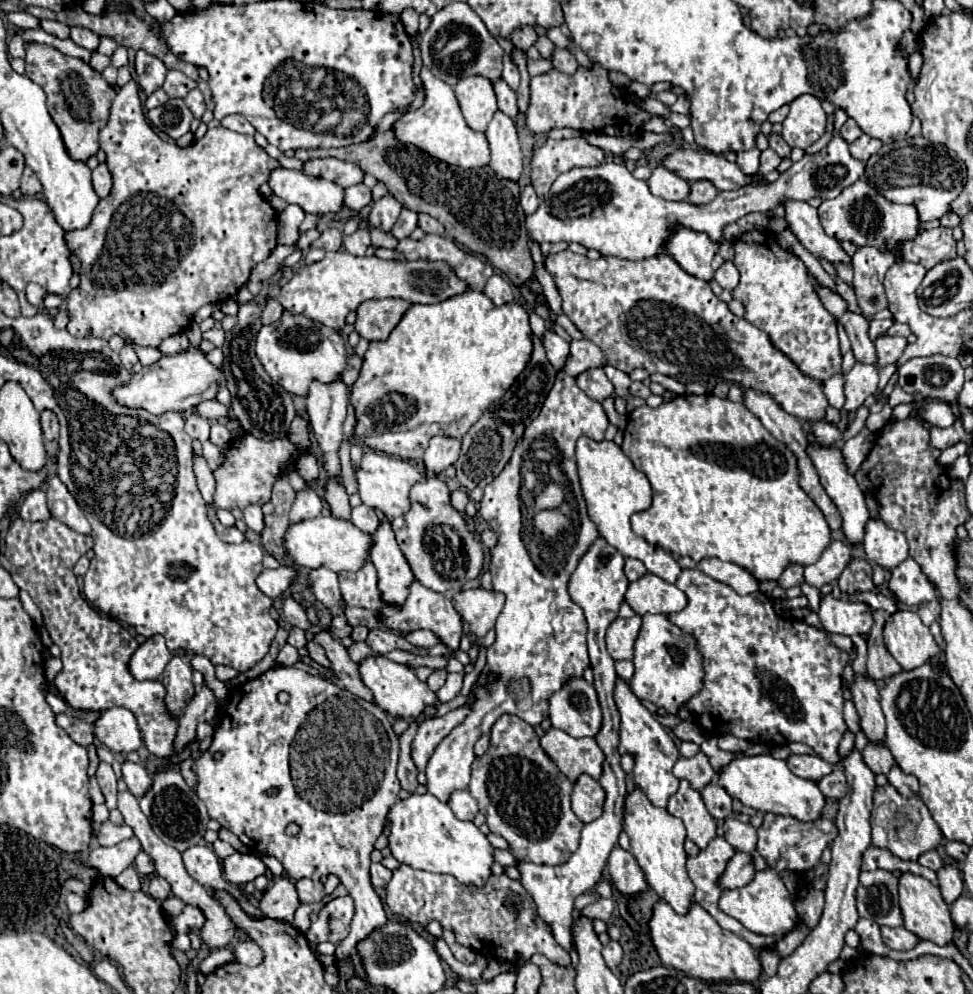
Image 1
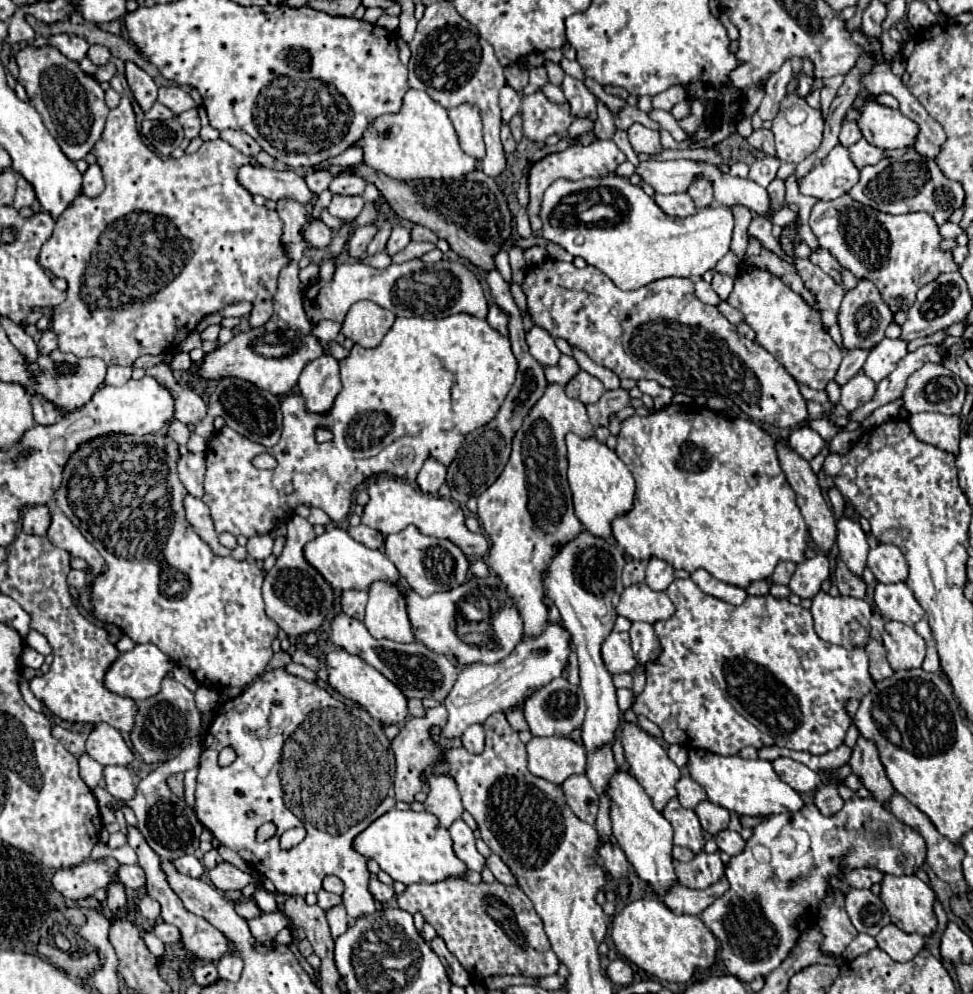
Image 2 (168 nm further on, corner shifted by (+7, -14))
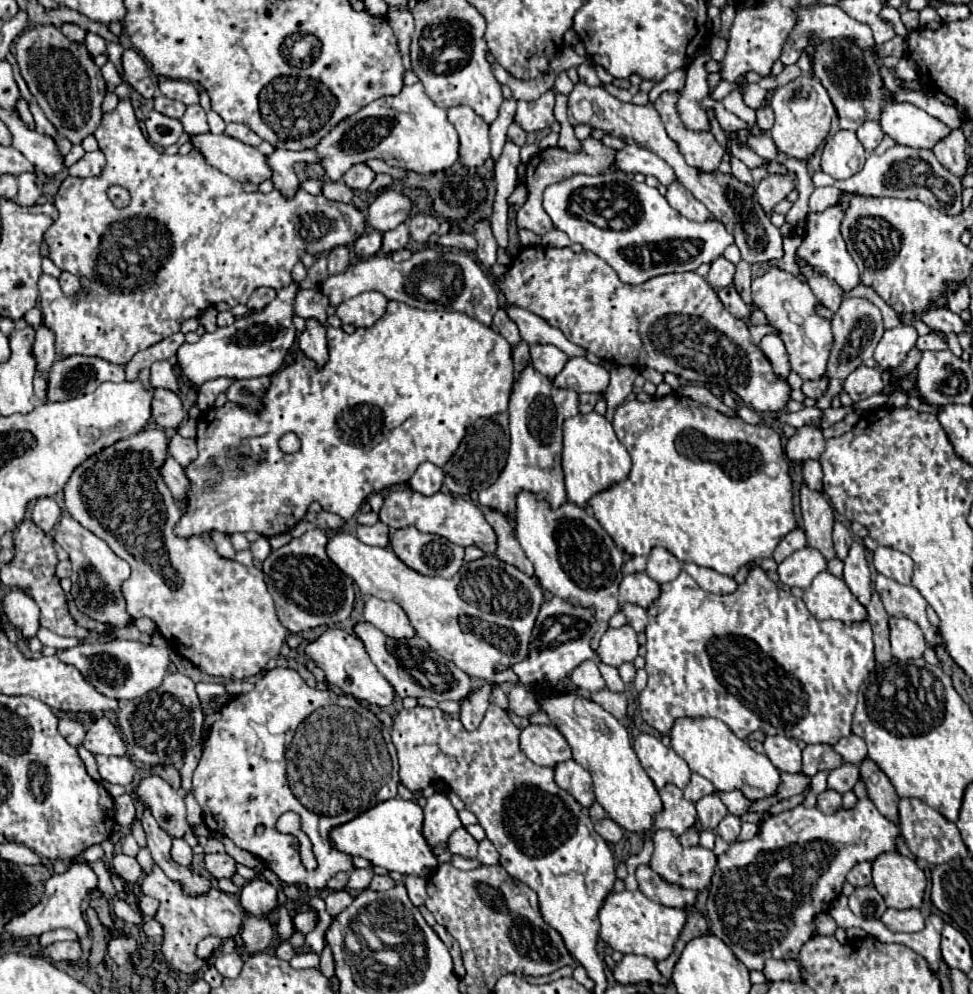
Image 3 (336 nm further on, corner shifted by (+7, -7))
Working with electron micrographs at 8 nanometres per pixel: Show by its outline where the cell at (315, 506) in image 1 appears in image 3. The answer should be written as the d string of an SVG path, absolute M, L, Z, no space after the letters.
M311 529L281 549L271 551L271 555L263 561L265 583L275 599L279 621L293 633L337 625L353 611L353 581L329 559L327 541L329 537L323 529Z

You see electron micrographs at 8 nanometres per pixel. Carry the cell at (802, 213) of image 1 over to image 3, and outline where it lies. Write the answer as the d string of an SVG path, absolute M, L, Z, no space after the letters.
M625 145L623 149L615 151L613 167L623 173L641 173L641 175L655 175L661 185L671 185L675 181L675 173L663 159L655 153L639 147L639 145Z

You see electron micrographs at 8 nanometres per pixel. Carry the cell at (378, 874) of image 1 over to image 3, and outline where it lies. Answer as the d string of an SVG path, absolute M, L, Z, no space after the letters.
M375 875L369 887L371 887L373 891L389 891L391 887L395 887L395 881L393 881L389 875Z

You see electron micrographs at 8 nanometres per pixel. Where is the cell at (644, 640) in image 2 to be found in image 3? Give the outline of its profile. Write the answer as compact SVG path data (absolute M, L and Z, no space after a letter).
M625 603L625 605L621 605L621 613L627 617L629 625L631 625L637 633L645 631L645 627L647 627L647 611L645 611L643 607L633 605L633 603Z

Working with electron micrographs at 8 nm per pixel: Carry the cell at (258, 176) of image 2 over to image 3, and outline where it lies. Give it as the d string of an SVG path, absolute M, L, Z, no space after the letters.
M201 133L193 135L191 143L197 151L201 151L209 165L241 183L253 181L255 185L259 185L261 181L271 179L271 169L267 167L265 155L235 137L229 137L225 133Z

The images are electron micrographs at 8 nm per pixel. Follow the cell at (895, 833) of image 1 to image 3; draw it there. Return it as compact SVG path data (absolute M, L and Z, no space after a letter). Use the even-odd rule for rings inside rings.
M861 799L857 801L857 805L853 809L839 809L835 815L823 815L819 809L805 809L803 805L795 807L795 809L789 809L789 811L783 811L783 813L777 813L773 817L769 817L767 821L763 821L759 825L759 833L751 839L751 841L735 841L723 855L719 855L717 859L717 873L713 875L711 879L711 887L709 887L709 897L707 897L707 917L711 919L711 933L717 935L719 939L723 939L723 943L727 943L731 947L731 951L735 953L735 957L747 965L747 969L757 969L761 971L763 969L763 963L767 959L795 959L795 955L799 953L799 947L811 939L811 935L815 935L815 925L813 925L813 919L819 915L819 913L825 913L829 911L833 899L837 899L843 883L845 883L845 877L847 873L861 861L873 861L877 855L881 855L883 851L895 851L895 837L899 835L899 827L895 823L891 823L889 819L885 819L877 807L869 801L869 799ZM765 889L769 889L775 897L783 899L783 901L767 901L765 899Z

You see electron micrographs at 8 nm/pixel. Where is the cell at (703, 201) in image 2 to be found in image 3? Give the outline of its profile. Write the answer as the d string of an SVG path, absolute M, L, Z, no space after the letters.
M663 91L655 101L667 133L675 139L693 167L703 167L703 171L715 171L723 159L723 147L717 143L711 131L691 131L685 127L677 113L677 101L681 91Z

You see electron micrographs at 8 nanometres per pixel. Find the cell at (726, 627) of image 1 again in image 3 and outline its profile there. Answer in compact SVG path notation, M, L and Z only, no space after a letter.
M753 563L749 567L749 575L745 579L745 583L737 585L737 591L729 593L729 595L713 595L703 591L685 571L679 573L679 577L675 581L663 583L661 585L661 595L649 605L647 609L649 615L649 623L647 623L647 655L645 655L645 669L649 673L649 681L647 687L639 693L639 709L643 719L655 727L659 733L667 735L671 729L671 723L677 717L695 717L695 715L703 715L703 717L717 717L721 719L739 739L745 739L749 733L753 731L763 731L765 735L787 735L791 739L801 739L805 743L821 743L821 745L835 745L841 737L849 737L851 735L851 719L855 713L855 703L857 703L857 689L861 687L863 679L873 671L875 667L875 657L873 657L873 633L871 633L871 625L869 621L859 621L855 625L845 625L843 621L819 621L815 619L805 603L797 597L793 597L791 593L785 593L783 589L779 589L769 577L767 573Z

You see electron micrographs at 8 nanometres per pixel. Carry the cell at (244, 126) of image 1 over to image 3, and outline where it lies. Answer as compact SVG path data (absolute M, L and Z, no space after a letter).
M229 123L227 129L225 129L225 133L231 135L231 137L235 137L235 139L239 139L239 141L243 141L243 143L247 143L247 145L251 145L251 147L259 147L259 143L261 143L261 137L257 137L243 123Z

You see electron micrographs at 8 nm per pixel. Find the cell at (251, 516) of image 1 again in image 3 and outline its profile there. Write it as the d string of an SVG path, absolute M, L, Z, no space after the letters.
M259 537L255 543L251 543L251 553L257 561L265 561L267 555L271 553L271 545L269 545L269 539L267 537Z

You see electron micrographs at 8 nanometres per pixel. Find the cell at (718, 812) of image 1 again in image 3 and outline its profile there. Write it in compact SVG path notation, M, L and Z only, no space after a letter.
M715 793L699 799L695 805L697 805L697 819L701 827L709 831L713 831L721 823L721 819L727 815L727 807L723 807L721 799Z

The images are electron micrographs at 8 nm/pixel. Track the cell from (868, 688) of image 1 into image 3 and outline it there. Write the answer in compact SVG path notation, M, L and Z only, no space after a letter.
M863 759L859 763L859 773L861 773L863 783L867 785L869 799L875 803L879 813L883 817L887 817L889 821L897 823L899 821L899 811L897 811L899 795L895 793L887 775L883 771L879 771L879 767L875 767L875 763L871 763L871 759Z

